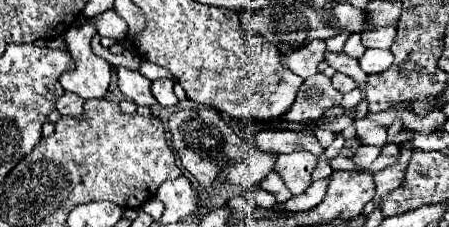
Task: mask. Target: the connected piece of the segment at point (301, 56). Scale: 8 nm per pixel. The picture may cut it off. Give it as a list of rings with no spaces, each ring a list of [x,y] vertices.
[[[313,41],[297,51],[281,55],[281,63],[285,63],[285,67],[289,67],[295,75],[307,79],[317,73],[317,65],[323,61],[325,51],[325,41]]]

